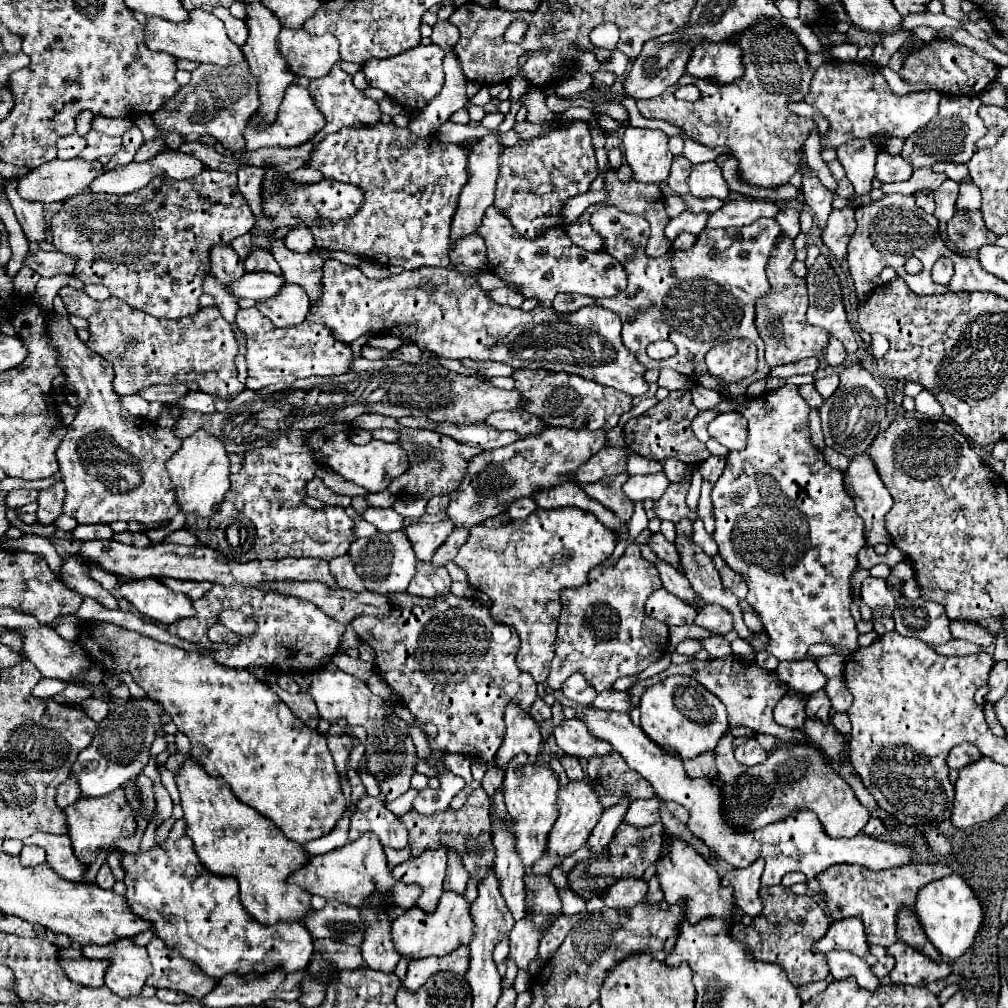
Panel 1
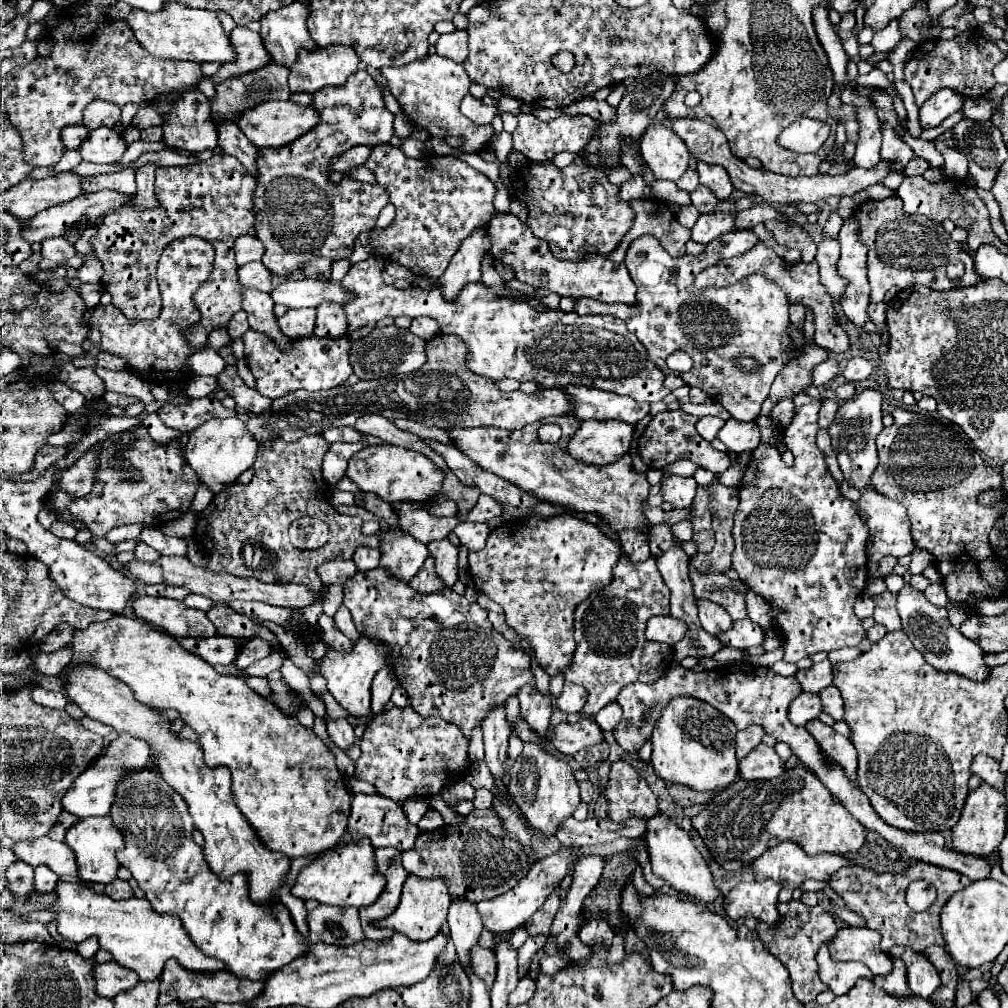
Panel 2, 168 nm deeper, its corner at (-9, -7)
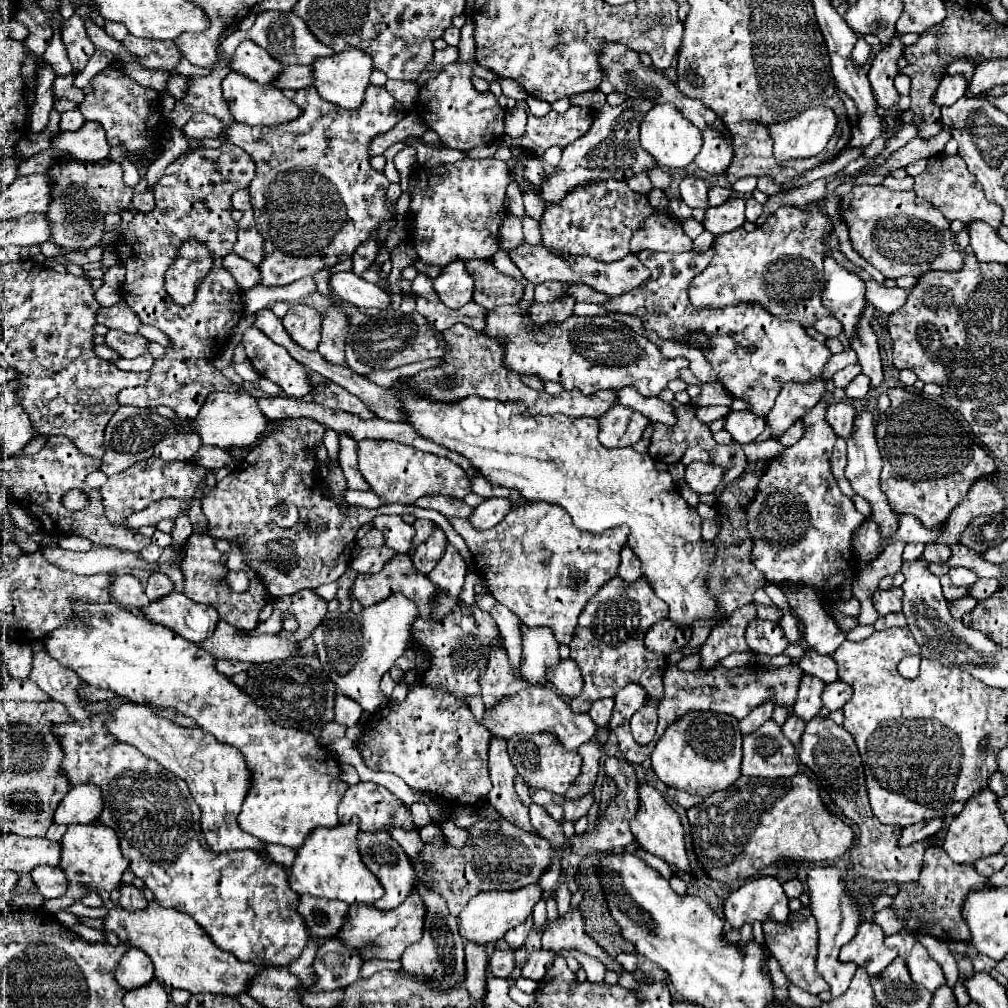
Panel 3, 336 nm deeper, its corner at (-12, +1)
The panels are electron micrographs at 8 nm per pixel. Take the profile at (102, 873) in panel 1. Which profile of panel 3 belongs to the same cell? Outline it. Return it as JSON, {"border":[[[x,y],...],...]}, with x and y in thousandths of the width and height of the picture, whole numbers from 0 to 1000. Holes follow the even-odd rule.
{"border":[[[119,876],[117,884],[119,884],[119,896],[127,904],[135,904],[135,902],[141,902],[147,898],[143,886],[131,876]]]}

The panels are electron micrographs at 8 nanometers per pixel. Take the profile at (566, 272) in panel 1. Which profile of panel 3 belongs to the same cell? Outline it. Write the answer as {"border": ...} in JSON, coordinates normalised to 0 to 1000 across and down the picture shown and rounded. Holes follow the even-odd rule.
{"border":[[[518,241],[516,245],[508,247],[504,253],[514,263],[518,273],[532,283],[540,281],[540,279],[546,279],[546,277],[558,279],[558,281],[579,281],[579,283],[585,283],[589,289],[595,289],[603,295],[619,293],[645,275],[645,269],[633,259],[631,253],[621,253],[621,257],[613,257],[609,261],[597,261],[597,259],[591,259],[591,257],[577,257],[577,255],[560,257],[558,253],[554,253],[554,249],[546,249],[540,243],[532,245],[532,243],[526,243],[526,241]]]}

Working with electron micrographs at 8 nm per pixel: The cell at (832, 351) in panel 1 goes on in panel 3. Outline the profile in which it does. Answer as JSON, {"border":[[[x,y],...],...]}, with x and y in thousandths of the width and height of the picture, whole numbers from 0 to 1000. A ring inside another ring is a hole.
{"border":[[[774,205],[768,213],[760,217],[750,229],[742,231],[736,225],[732,229],[724,229],[720,233],[710,235],[708,255],[704,263],[687,277],[687,283],[683,285],[685,299],[690,305],[720,305],[730,303],[734,299],[740,301],[752,301],[760,305],[766,313],[774,316],[788,316],[794,318],[798,324],[808,324],[812,330],[819,334],[831,334],[835,330],[835,322],[819,305],[815,305],[813,293],[817,287],[817,269],[815,269],[815,257],[819,253],[819,243],[815,241],[815,235],[825,227],[823,217],[812,209],[794,209],[790,205]]]}

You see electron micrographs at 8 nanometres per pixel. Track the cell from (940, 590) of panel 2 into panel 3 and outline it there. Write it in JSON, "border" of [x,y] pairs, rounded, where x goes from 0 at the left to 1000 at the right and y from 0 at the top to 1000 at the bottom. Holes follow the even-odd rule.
{"border":[[[944,563],[940,566],[940,570],[944,574],[944,580],[966,580],[970,576],[970,572],[964,566],[956,564],[956,563],[948,563],[948,564]]]}

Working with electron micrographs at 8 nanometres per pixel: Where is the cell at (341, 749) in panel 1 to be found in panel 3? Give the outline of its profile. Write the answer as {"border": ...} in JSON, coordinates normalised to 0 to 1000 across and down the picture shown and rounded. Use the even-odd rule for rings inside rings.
{"border":[[[343,689],[333,691],[333,701],[331,701],[331,715],[333,717],[337,717],[341,721],[349,721],[355,717],[357,709],[359,709],[359,701],[355,701],[355,697],[345,693]]]}

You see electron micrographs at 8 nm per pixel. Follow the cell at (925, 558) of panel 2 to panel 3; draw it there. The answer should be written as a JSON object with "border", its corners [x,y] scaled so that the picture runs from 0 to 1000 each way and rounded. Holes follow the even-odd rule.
{"border":[[[972,475],[964,481],[964,485],[960,487],[958,495],[942,509],[935,531],[927,537],[929,541],[950,541],[954,527],[958,527],[958,523],[970,513],[970,511],[984,511],[984,509],[992,509],[996,507],[998,497],[994,487],[990,485],[990,481],[984,475]]]}

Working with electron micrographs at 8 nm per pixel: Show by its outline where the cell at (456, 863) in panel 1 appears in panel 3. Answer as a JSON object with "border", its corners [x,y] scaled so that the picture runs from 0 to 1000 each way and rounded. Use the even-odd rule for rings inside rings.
{"border":[[[460,936],[462,983],[470,993],[480,993],[482,989],[482,939],[484,936]]]}

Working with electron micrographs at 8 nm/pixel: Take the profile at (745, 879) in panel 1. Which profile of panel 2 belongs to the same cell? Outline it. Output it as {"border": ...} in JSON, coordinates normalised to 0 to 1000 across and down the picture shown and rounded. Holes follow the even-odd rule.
{"border":[[[765,872],[733,876],[719,890],[717,902],[725,914],[737,910],[749,910],[751,914],[759,914],[767,918],[773,914],[773,904],[771,904],[773,884],[775,884],[773,878]]]}

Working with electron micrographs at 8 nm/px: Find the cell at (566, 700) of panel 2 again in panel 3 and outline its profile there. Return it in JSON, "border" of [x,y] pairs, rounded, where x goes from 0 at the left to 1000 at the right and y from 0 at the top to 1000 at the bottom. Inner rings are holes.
{"border":[[[562,654],[562,656],[556,656],[550,664],[544,666],[544,674],[550,678],[550,682],[554,684],[554,688],[560,691],[560,693],[569,693],[575,689],[579,678],[577,678],[577,670],[575,670],[575,664],[573,660],[567,656],[567,654]]]}

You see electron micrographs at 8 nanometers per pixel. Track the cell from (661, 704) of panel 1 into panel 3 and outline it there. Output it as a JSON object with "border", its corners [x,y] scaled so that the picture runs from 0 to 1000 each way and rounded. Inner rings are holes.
{"border":[[[685,705],[685,709],[671,713],[661,721],[657,733],[647,745],[647,763],[657,777],[694,791],[724,781],[734,771],[734,755],[736,727],[732,713],[708,705]]]}

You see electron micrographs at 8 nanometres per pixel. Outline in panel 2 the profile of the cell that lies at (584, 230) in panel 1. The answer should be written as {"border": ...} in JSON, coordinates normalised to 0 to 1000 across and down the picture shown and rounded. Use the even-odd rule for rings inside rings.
{"border":[[[628,197],[626,205],[630,205],[630,221],[626,229],[618,235],[618,241],[604,253],[608,261],[618,261],[622,247],[626,239],[634,237],[636,233],[650,233],[656,241],[656,245],[666,255],[678,255],[680,253],[680,241],[686,237],[686,229],[680,227],[664,203],[652,199],[652,197]]]}

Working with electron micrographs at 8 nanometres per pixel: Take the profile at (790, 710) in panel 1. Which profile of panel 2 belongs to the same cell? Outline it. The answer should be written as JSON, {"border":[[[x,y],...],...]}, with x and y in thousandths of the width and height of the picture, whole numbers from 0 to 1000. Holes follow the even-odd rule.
{"border":[[[797,686],[783,701],[783,713],[793,721],[797,721],[805,713],[811,713],[813,707],[814,707],[814,697],[813,697],[813,689],[809,688]]]}

